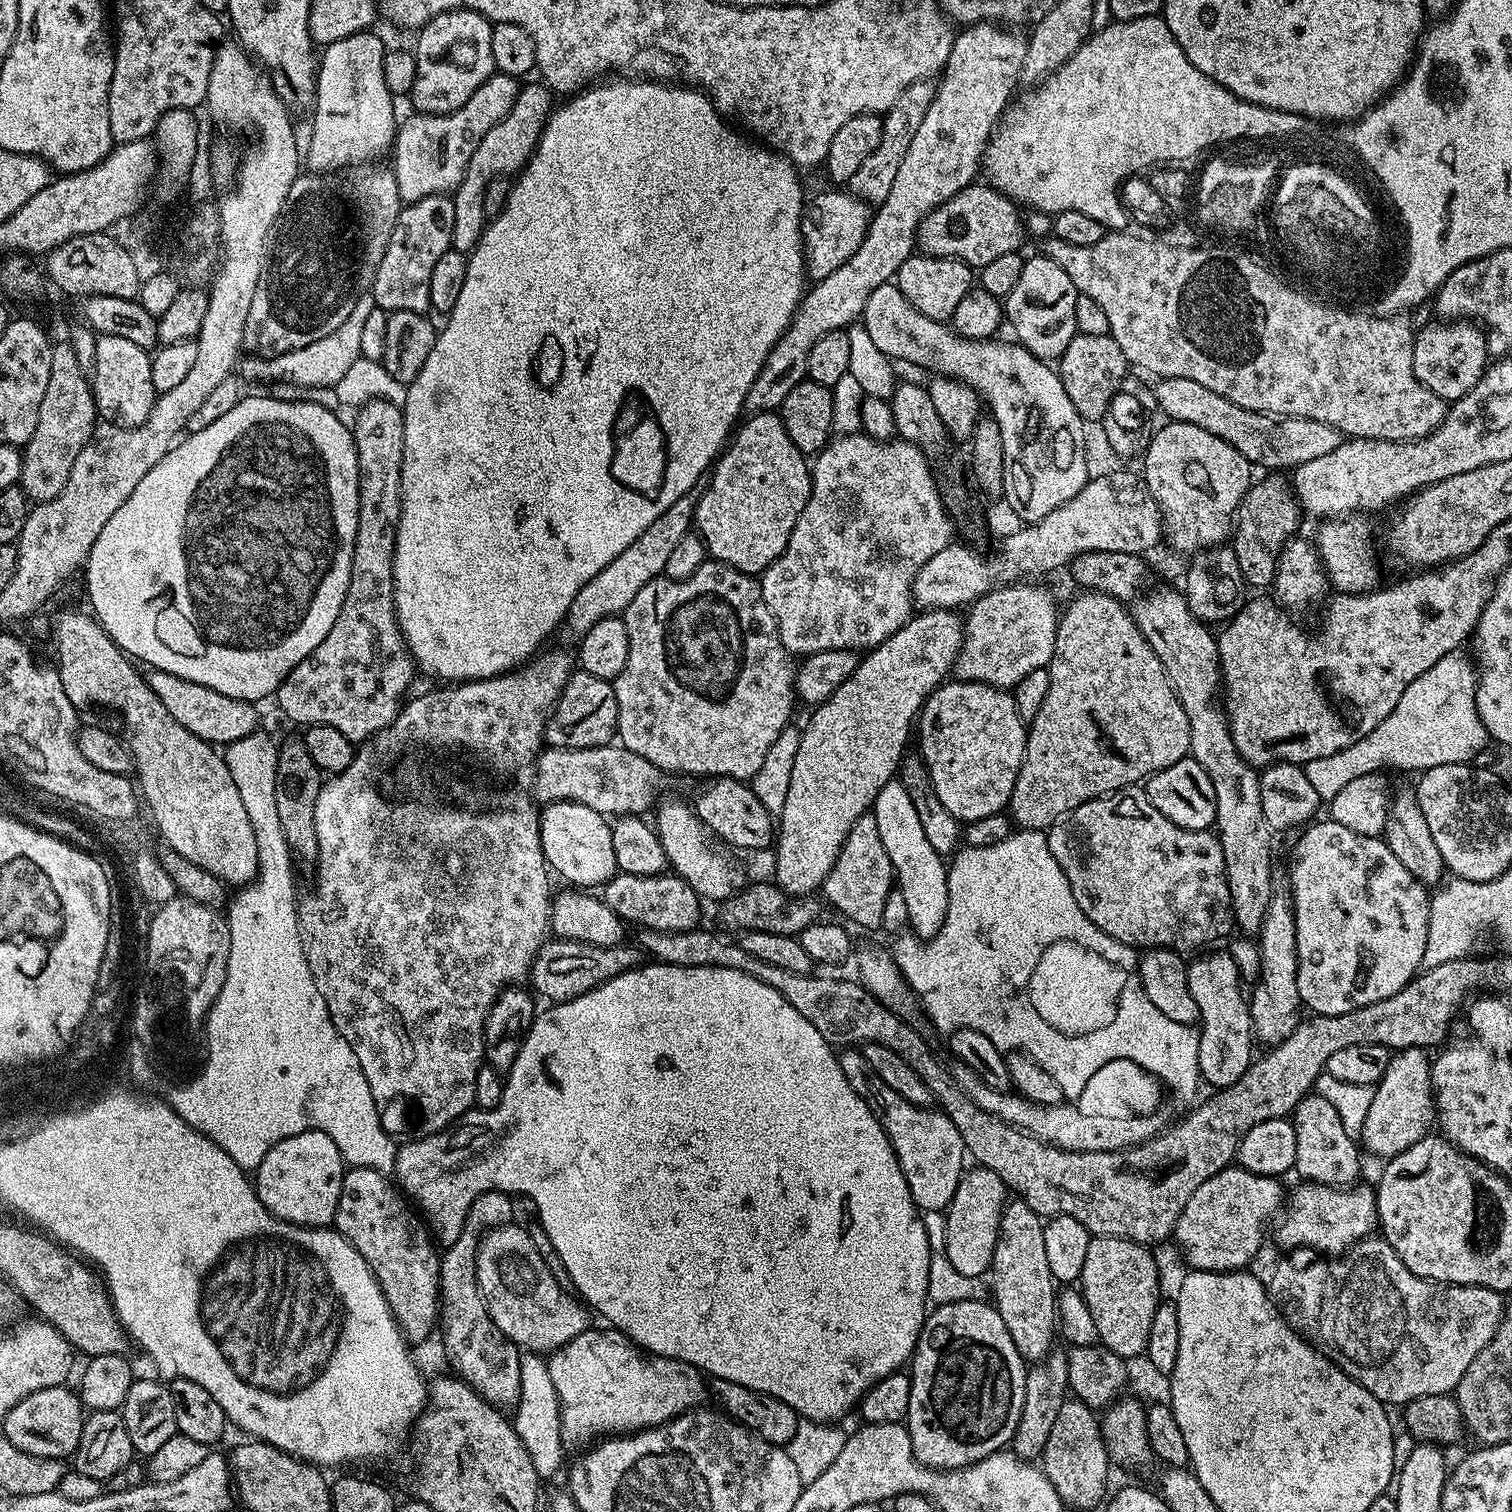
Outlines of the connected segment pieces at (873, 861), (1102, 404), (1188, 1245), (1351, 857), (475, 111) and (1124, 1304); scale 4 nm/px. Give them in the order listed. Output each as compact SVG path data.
M865 814L850 826L842 850L824 880L822 896L829 900L845 921L853 920L860 928L880 928L882 910L886 907L886 898L894 890L894 869L886 846L882 846L882 834L878 834L878 822L870 814Z
M1078 334L1060 355L1058 371L1066 394L1070 394L1070 402L1074 402L1074 410L1086 422L1100 422L1107 416L1114 394L1121 391L1120 383L1130 372L1130 365L1126 354L1122 354L1122 346L1118 346L1111 334Z
M1239 1166L1226 1167L1214 1174L1214 1178L1206 1178L1206 1182L1194 1190L1190 1202L1186 1202L1174 1233L1174 1241L1192 1263L1191 1267L1198 1272L1238 1272L1247 1269L1248 1263L1259 1254L1264 1244L1264 1227L1268 1223L1271 1225L1277 1213L1285 1207L1286 1188L1284 1192L1280 1184L1283 1183L1275 1176L1259 1176Z
M1331 818L1319 820L1309 823L1299 833L1301 836L1297 838L1296 845L1292 848L1292 865L1288 868L1288 880L1292 883L1290 895L1292 909L1296 915L1296 957L1298 958L1300 1002L1309 1013L1317 1016L1333 1016L1334 1014L1350 1014L1350 1010L1358 1010L1362 1006L1370 1006L1374 1002L1382 1002L1398 994L1398 990L1405 988L1421 971L1422 954L1426 951L1426 926L1430 922L1430 906L1428 905L1430 892L1424 883L1414 878L1414 874L1410 874L1410 870L1406 870L1406 866L1402 866L1402 862L1398 862L1398 858L1394 858L1394 850L1390 850L1388 843L1380 836L1354 834L1354 830L1346 830L1346 826L1334 822Z
M493 74L489 80L482 82L482 86L478 86L478 90L474 90L474 94L470 94L470 98L458 110L441 116L412 114L405 124L403 121L396 129L395 143L390 149L390 157L392 156L390 167L398 182L401 201L404 204L413 204L422 198L455 193L456 187L460 185L466 174L466 166L474 150L478 150L478 142L482 142L482 138L486 138L490 129L508 113L510 106L514 106L521 87L521 81L517 77Z
M1092 1236L1090 1250L1086 1250L1086 1266L1082 1266L1078 1281L1078 1291L1086 1306L1090 1306L1094 1326L1098 1326L1099 1343L1109 1352L1125 1358L1145 1355L1146 1342L1150 1338L1150 1321L1154 1318L1154 1310L1161 1299L1160 1272L1156 1269L1155 1258L1148 1252L1151 1251L1145 1245L1136 1244L1132 1240L1113 1236Z

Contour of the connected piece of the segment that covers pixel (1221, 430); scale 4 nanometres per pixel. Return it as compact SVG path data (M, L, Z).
M1160 378L1156 384L1156 404L1165 412L1169 421L1190 422L1190 426L1198 426L1214 434L1214 438L1222 438L1222 442L1230 442L1238 454L1242 454L1249 464L1268 468L1264 470L1295 470L1300 464L1310 462L1310 458L1318 458L1321 454L1330 454L1342 442L1342 434L1334 426L1326 426L1326 422L1314 422L1310 418L1297 416L1271 416L1265 412L1246 410L1230 398L1222 398L1222 394L1214 394L1214 390L1206 390L1191 378Z

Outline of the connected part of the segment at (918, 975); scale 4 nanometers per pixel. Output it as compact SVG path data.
M1016 830L1016 831L1013 831L1013 832L1012 832L1012 833L1011 833L1011 835L1009 835L1009 836L1007 836L1007 838L1005 838L1005 840L1002 840L1002 841L1000 841L1000 842L996 842L996 843L995 843L995 844L994 844L994 845L992 845L992 846L982 846L982 847L981 847L981 848L972 848L972 847L967 847L967 846L964 846L964 847L961 847L961 848L960 848L960 849L959 849L959 851L957 851L957 852L956 852L956 853L955 853L955 855L953 855L953 856L952 856L952 857L951 857L951 860L950 860L950 863L949 863L949 864L948 864L948 865L947 865L947 869L948 869L948 909L947 909L947 910L946 910L946 922L942 922L942 930L938 930L938 934L934 934L934 935L933 935L933 936L932 936L932 937L930 937L930 938L929 938L929 939L928 939L928 940L922 940L922 939L920 939L920 937L919 937L919 936L917 936L917 935L915 935L915 934L907 934L907 935L908 935L908 936L904 936L904 935L901 935L901 936L900 936L900 937L899 937L899 938L896 938L896 939L900 939L900 938L901 938L901 940L896 940L896 941L894 941L894 942L893 942L893 944L890 944L890 951L891 951L891 953L892 953L892 957L893 957L893 958L894 958L894 962L895 962L895 963L896 963L896 965L897 965L897 966L898 966L898 970L899 970L899 971L900 971L900 973L901 973L901 974L902 974L902 975L903 975L903 976L904 976L904 980L905 980L905 982L907 982L907 984L908 984L908 987L909 987L909 988L911 988L911 989L912 989L912 994L913 994L913 996L915 996L915 997L916 997L916 999L917 999L917 1001L918 1001L918 1004L919 1004L919 1007L920 1007L920 1008L921 1008L921 1009L922 1009L922 1012L923 1012L923 1015L924 1015L924 1012L925 1012L925 1014L926 1014L926 1015L928 1015L928 1020L929 1020L929 1022L930 1022L930 1023L932 1023L932 1024L933 1024L933 1026L934 1026L934 1027L936 1027L936 1028L937 1028L937 1030L938 1030L938 1031L940 1031L940 1032L944 1032L944 1033L943 1033L943 1034L951 1034L951 1033L953 1033L953 1032L956 1032L956 1031L957 1031L957 1030L958 1030L958 1029L959 1029L959 1028L969 1028L969 1029L970 1029L970 1030L978 1030L978 1031L979 1031L979 1032L981 1032L981 1033L982 1033L982 1034L986 1034L986 1038L990 1038L990 1042L994 1042L994 1046L995 1046L995 1047L996 1047L996 1048L999 1048L999 1049L1000 1049L1000 1051L1001 1051L1001 1053L1004 1053L1004 1054L1007 1054L1007 1053L1009 1053L1009 1052L1011 1052L1011 1051L1013 1051L1013 1050L1019 1050L1019 1051L1022 1051L1022 1052L1025 1052L1025 1054L1026 1054L1026 1055L1028 1055L1028 1056L1029 1056L1029 1057L1030 1057L1030 1058L1031 1058L1031 1060L1033 1060L1033 1061L1034 1061L1034 1062L1038 1062L1038 1066L1042 1066L1042 1070L1046 1070L1046 1074L1050 1074L1050 1078L1054 1078L1054 1082L1058 1082L1058 1086L1059 1086L1059 1087L1060 1087L1060 1089L1061 1089L1061 1090L1062 1090L1062 1094L1063 1094L1063 1095L1064 1095L1064 1097L1065 1097L1065 1098L1067 1098L1067 1099L1068 1099L1068 1100L1069 1100L1069 1101L1072 1101L1072 1102L1074 1102L1074 1101L1076 1101L1076 1100L1077 1100L1077 1099L1078 1099L1078 1098L1079 1098L1079 1096L1080 1096L1080 1095L1081 1095L1081 1094L1082 1094L1082 1089L1084 1089L1084 1087L1085 1087L1085 1086L1086 1086L1086 1082L1090 1082L1090 1077L1091 1077L1091 1076L1093 1076L1093 1074L1095 1074L1095 1073L1096 1073L1096 1072L1097 1072L1097 1070L1102 1070L1102 1066L1106 1066L1106 1062L1114 1062L1114 1061L1115 1061L1115 1060L1129 1060L1129 1061L1130 1061L1130 1062L1134 1062L1134 1063L1135 1063L1135 1064L1137 1064L1137 1065L1138 1065L1138 1066L1140 1066L1140 1067L1142 1067L1142 1068L1144 1068L1144 1069L1145 1069L1145 1070L1147 1070L1147 1071L1148 1071L1148 1073L1149 1073L1149 1074L1151 1074L1151 1076L1155 1076L1155 1077L1156 1077L1156 1079L1157 1079L1157 1080L1159 1080L1159 1081L1160 1081L1160 1083L1161 1083L1161 1085L1163 1085L1163 1087L1164 1087L1164 1088L1165 1088L1165 1089L1167 1089L1167 1091L1168 1091L1168 1092L1169 1092L1169 1093L1171 1093L1171 1095L1172 1095L1172 1092L1173 1092L1173 1094L1174 1094L1174 1095L1176 1095L1176 1096L1181 1096L1181 1098L1182 1098L1182 1099L1184 1099L1184 1100L1188 1100L1188 1099L1190 1099L1190 1098L1191 1098L1191 1096L1192 1096L1192 1095L1194 1095L1194 1094L1195 1094L1195 1092L1196 1092L1196 1087L1198 1087L1198 1086L1199 1086L1199 1087L1201 1087L1201 1084L1202 1084L1202 1077L1201 1077L1201 1074L1200 1074L1200 1067L1199 1067L1199 1066L1198 1066L1198 1046L1199 1046L1199 1045L1200 1045L1200 1034L1199 1034L1199 1031L1197 1031L1197 1029L1196 1029L1196 1028L1195 1028L1195 1027L1193 1027L1193 1025L1190 1025L1190 1024L1183 1024L1183 1023L1182 1023L1182 1022L1173 1022L1173 1020L1171 1020L1171 1019L1170 1019L1170 1018L1166 1018L1166 1014L1162 1014L1162 1013L1161 1013L1161 1012L1160 1012L1160 1011L1158 1011L1158 1010L1157 1010L1157 1008L1156 1008L1156 1007L1155 1007L1155 1006L1154 1006L1154 1002L1150 1002L1150 1001L1149 1001L1149 1000L1146 1000L1146 999L1145 999L1145 998L1144 998L1144 989L1143 989L1143 988L1141 988L1141 987L1140 987L1140 978L1139 978L1139 975L1138 975L1138 952L1137 952L1137 949L1135 949L1135 948L1133 948L1133 947L1132 947L1132 945L1130 945L1130 944L1123 944L1123 943L1122 943L1122 942L1118 942L1118 941L1117 941L1117 940L1115 940L1115 939L1114 939L1114 938L1110 938L1110 937L1109 937L1109 936L1108 936L1108 935L1107 935L1107 934L1105 934L1105 933L1104 933L1104 931L1103 931L1103 930L1101 930L1101 929L1100 929L1100 928L1099 928L1099 927L1098 927L1098 926L1094 926L1094 922L1090 922L1090 918L1086 918L1086 914L1082 914L1082 906L1078 906L1078 902L1074 902L1074 894L1073 894L1073 893L1072 893L1072 891L1071 891L1071 890L1070 890L1070 882L1066 882L1066 874L1062 874L1062 866L1058 866L1058 862L1054 862L1054 854L1050 854L1050 846L1049 846L1049 845L1048 845L1048 833L1047 833L1047 831L1044 831L1044 830Z

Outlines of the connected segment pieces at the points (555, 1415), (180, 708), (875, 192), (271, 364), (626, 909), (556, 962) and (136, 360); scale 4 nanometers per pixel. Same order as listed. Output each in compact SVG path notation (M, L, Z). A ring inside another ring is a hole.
M540 1358L527 1361L522 1370L522 1386L520 1400L514 1405L514 1423L518 1438L522 1438L522 1446L526 1446L526 1454L530 1454L530 1462L534 1462L534 1470L538 1470L541 1481L548 1482L565 1467L564 1451L566 1445L560 1437L560 1395L550 1382L547 1363Z
M156 669L149 671L146 679L150 690L158 694L162 706L170 710L172 717L182 722L182 726L186 726L190 734L202 738L208 744L231 746L257 731L256 723L260 716L256 713L255 703L218 694L218 690L210 690L210 686L202 686L198 682L190 682L186 678L178 678L174 674L166 674L165 671Z
M931 79L919 80L911 83L902 90L894 105L885 112L882 118L882 138L873 153L862 162L857 173L848 180L847 189L852 195L859 197L870 206L878 206L889 197L890 189L894 186L895 175L901 168L901 162L911 151L914 136L918 129L925 123L929 108L935 103L937 87Z
M371 294L362 295L358 298L354 310L350 310L350 318L346 318L342 326L334 330L334 334L326 334L326 338L318 338L318 342L310 342L310 346L302 346L301 349L278 354L277 357L245 355L238 364L239 375L245 381L246 379L261 380L265 386L275 381L284 381L315 390L331 389L355 360L361 357L362 329L366 323L366 317L370 315L370 310L375 308L375 298Z
M620 872L612 877L602 888L602 899L604 903L618 914L620 919L629 925L636 924L637 929L653 928L659 932L688 932L690 929L697 927L700 920L701 897L697 896L693 888L688 883L675 874L661 874L659 876L635 876Z
M549 939L532 964L531 987L537 993L540 991L548 1002L563 1002L578 998L594 990L599 984L605 984L610 978L618 978L618 974L626 974L632 968L641 967L641 949L636 946L631 948L630 944L625 942L603 948L593 944L583 944L577 940Z
M97 335L96 349L98 355L94 358L94 372L90 377L90 383L99 419L109 420L117 429L142 426L142 422L150 418L150 410L156 405L158 395L154 390L154 382L150 380L151 355L142 346L134 346L134 342L126 342L126 338L117 336Z

